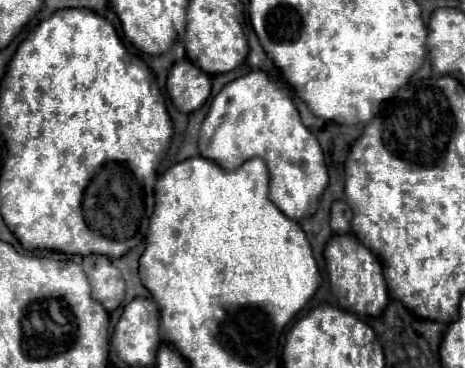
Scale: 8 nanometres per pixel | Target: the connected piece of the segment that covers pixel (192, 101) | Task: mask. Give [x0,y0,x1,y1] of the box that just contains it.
[166,58,210,114]

